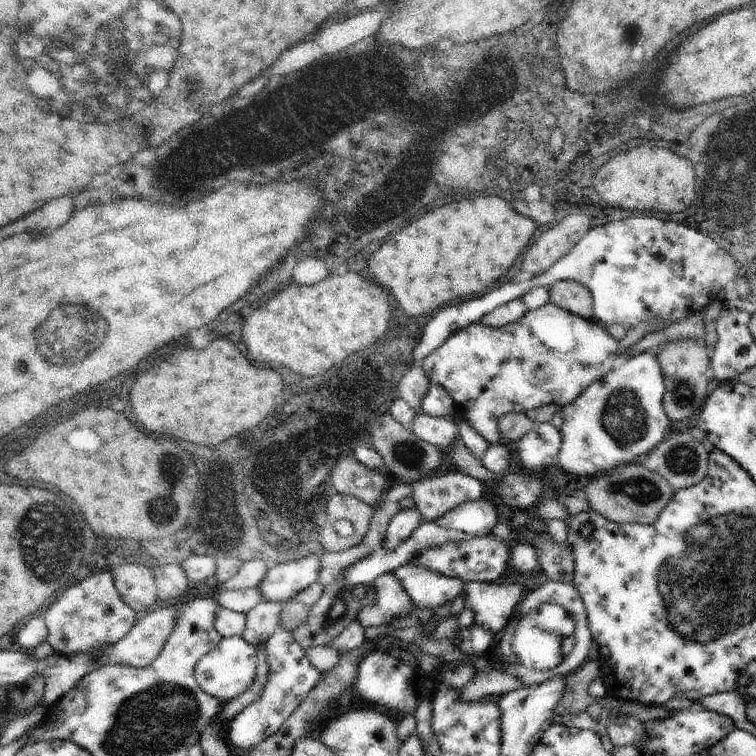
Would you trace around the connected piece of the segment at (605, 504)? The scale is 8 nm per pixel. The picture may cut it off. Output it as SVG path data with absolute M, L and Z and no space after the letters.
M641 462L619 466L607 472L605 476L591 480L585 486L585 500L589 508L615 524L655 524L667 502L673 498L673 494L675 488L657 472L647 470Z

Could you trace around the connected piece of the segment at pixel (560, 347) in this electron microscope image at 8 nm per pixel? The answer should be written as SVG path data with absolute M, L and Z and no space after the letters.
M547 302L505 328L489 328L477 322L463 330L457 330L435 352L423 358L419 362L419 368L423 370L431 386L441 386L441 390L451 396L455 414L461 414L481 434L481 438L489 442L489 446L495 446L497 442L501 442L497 430L497 422L501 416L525 414L549 404L555 404L559 408L571 404L587 386L601 380L613 370L613 366L617 364L617 346L619 342L609 336L603 324L595 322L593 318L585 320Z

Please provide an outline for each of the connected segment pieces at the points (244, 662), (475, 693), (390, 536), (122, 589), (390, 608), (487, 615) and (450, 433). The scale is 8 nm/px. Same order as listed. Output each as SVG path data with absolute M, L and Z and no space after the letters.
M231 636L231 638L221 638L221 642L207 652L199 662L195 664L195 680L197 686L209 694L211 698L217 698L219 702L229 702L235 700L239 694L243 694L255 680L255 666L257 666L257 650L253 644L245 642L241 636Z
M491 670L491 672L477 672L473 676L473 680L461 690L461 698L463 702L479 702L483 700L485 696L505 696L513 690L521 690L523 684L507 674L507 672L501 672L501 670Z
M413 504L413 508L405 508L405 510L399 508L399 512L391 518L391 522L387 526L387 532L383 538L383 548L395 550L421 526L421 522L423 520L421 520L421 514L415 504Z
M123 564L113 570L113 586L119 592L121 602L125 602L139 616L153 610L157 600L155 572L143 564Z
M393 572L381 574L369 584L369 590L375 592L375 604L363 608L357 614L359 626L381 626L389 624L393 616L403 616L411 608L411 598L403 590L403 584L395 578Z
M519 580L517 584L467 582L461 594L465 596L465 610L475 612L475 624L499 634L507 626L515 606L523 600L527 590L529 586L525 580Z
M417 412L417 416L413 418L409 430L417 438L421 438L445 452L451 448L453 440L457 438L457 424L451 418L431 418L421 412Z

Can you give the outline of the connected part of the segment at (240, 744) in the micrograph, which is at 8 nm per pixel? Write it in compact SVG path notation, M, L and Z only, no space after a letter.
M279 626L265 640L263 650L267 656L267 682L259 694L259 700L247 704L227 722L223 730L223 742L229 750L239 750L245 754L255 750L263 740L277 732L277 728L291 716L291 712L305 700L309 690L313 690L321 678L321 672L307 660L305 650L293 640L293 634Z

